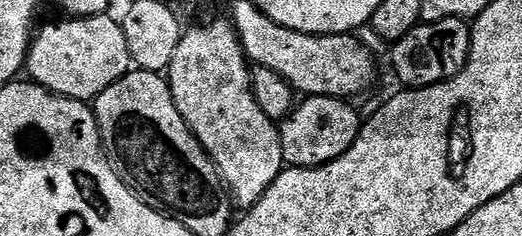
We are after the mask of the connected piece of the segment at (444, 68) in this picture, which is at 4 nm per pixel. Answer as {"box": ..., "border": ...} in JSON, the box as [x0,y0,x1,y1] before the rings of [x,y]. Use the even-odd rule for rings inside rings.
{"box":[389,19,471,89],"border":[[[446,19],[436,23],[422,22],[408,35],[401,37],[389,51],[391,67],[397,78],[407,89],[431,87],[434,83],[445,83],[466,65],[471,52],[471,27],[461,19]]]}

